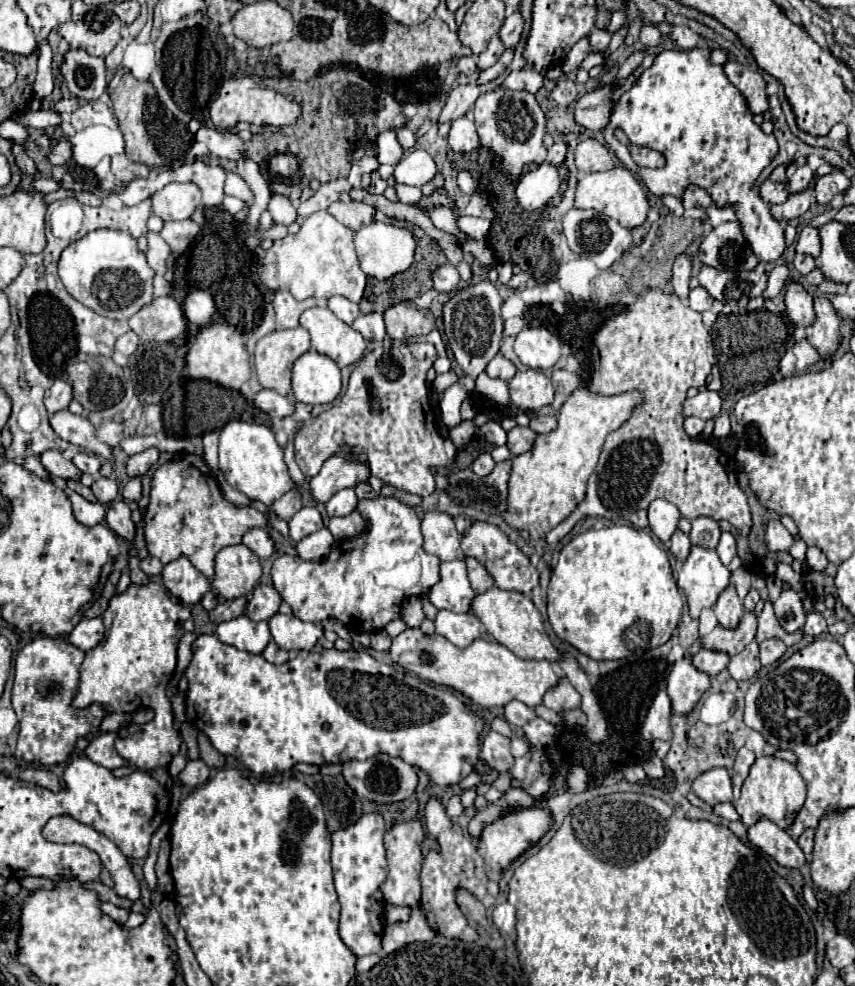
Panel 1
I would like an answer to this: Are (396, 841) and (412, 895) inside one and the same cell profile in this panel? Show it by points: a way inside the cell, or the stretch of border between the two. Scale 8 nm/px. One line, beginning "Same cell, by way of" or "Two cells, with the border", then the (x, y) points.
Same cell, by way of (409, 868)

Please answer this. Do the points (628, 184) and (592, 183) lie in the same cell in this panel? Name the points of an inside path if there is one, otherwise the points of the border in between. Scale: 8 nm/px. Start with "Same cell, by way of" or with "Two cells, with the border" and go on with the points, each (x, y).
Same cell, by way of (610, 182)

